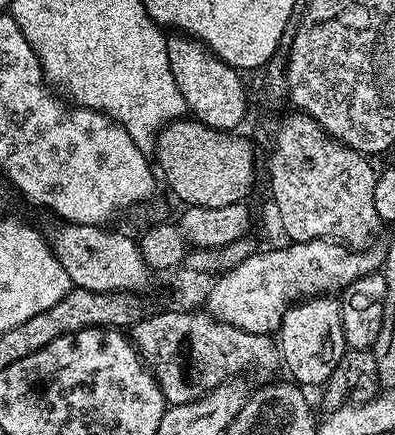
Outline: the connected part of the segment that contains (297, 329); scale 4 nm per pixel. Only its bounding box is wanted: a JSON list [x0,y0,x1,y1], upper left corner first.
[279,297,347,388]

